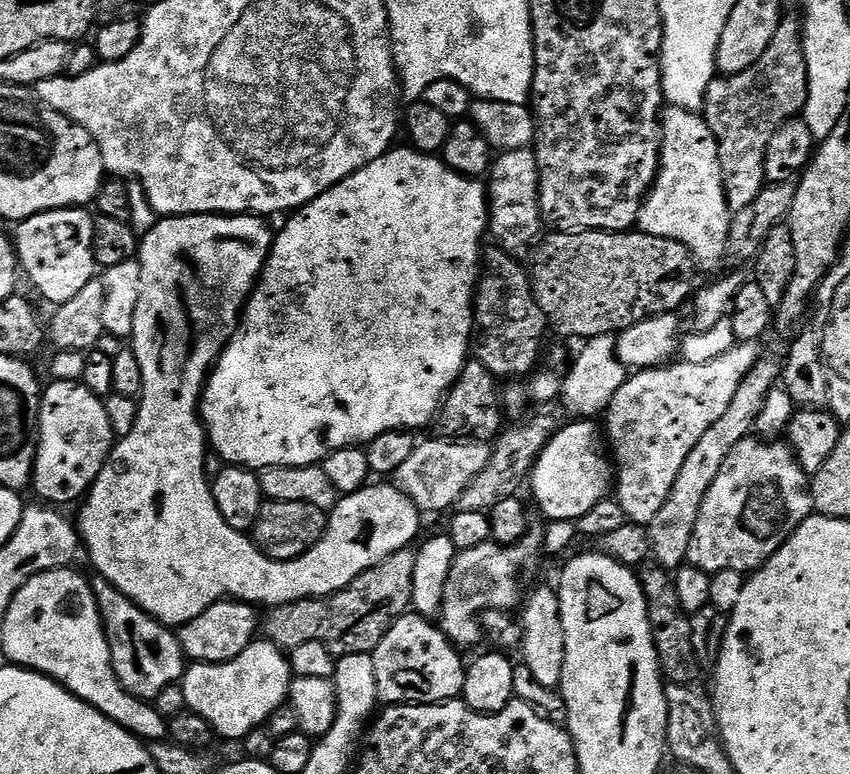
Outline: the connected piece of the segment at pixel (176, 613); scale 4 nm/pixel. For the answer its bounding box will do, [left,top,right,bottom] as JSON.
[78,216,422,626]

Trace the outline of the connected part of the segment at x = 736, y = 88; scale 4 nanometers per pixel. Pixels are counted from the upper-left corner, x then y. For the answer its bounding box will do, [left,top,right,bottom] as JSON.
[702,19,808,213]

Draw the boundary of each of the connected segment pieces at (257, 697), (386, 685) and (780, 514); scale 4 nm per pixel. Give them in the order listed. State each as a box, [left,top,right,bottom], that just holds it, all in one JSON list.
[[182,638,294,740],[371,610,465,705],[687,438,813,574]]

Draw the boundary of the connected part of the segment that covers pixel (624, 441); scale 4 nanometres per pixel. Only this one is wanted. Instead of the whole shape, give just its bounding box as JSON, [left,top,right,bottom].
[606,342,761,524]

